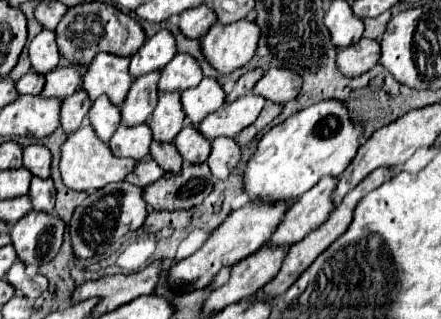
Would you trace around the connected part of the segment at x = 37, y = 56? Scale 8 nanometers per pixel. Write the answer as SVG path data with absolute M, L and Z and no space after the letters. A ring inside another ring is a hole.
M42 30L32 40L32 44L28 48L28 56L30 56L32 72L36 72L36 74L48 74L50 70L54 70L58 66L58 62L60 62L58 46L54 44L54 32Z

